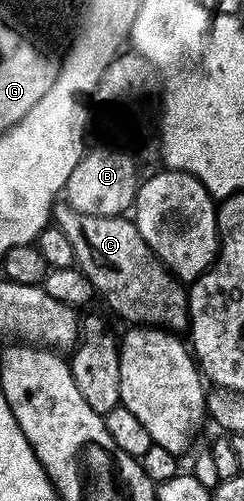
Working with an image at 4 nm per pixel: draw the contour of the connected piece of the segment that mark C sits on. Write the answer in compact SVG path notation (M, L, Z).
M77 209L59 210L56 215L57 226L68 233L72 247L76 249L76 264L88 277L99 296L106 298L106 303L130 325L149 325L164 327L167 331L182 333L188 327L188 291L185 286L166 270L158 260L154 250L140 237L133 218L105 213L87 213Z

